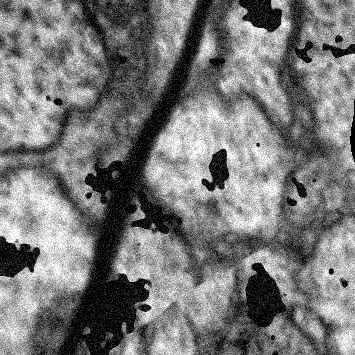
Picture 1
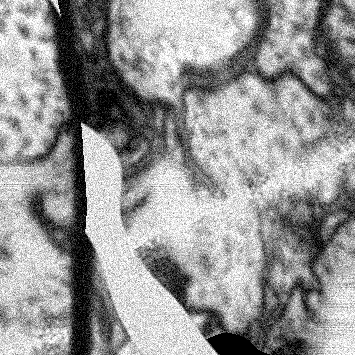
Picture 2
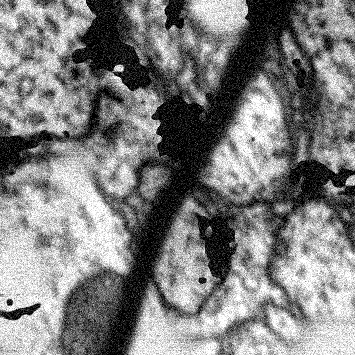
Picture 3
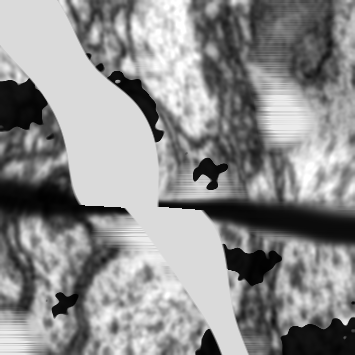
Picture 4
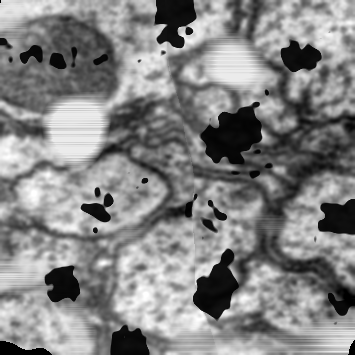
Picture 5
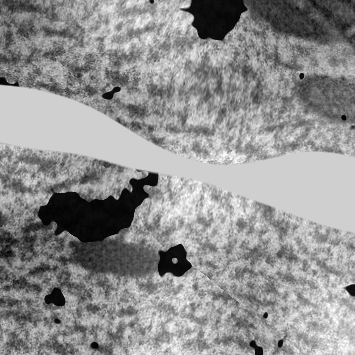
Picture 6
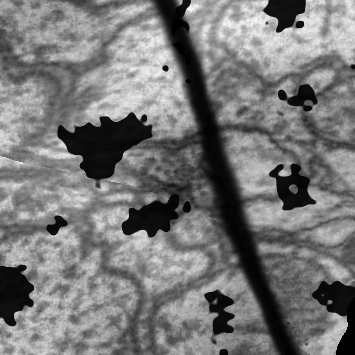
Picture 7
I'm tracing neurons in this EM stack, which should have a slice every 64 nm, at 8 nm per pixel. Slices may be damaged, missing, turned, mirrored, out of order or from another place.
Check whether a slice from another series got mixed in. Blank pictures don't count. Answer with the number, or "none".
6

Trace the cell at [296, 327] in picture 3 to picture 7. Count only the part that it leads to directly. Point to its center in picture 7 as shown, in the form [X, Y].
[319, 80]

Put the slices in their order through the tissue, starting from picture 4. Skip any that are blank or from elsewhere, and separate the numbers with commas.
4, 2, 1, 5, 7, 3

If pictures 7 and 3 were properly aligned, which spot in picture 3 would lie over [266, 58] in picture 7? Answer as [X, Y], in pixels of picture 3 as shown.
[293, 267]

